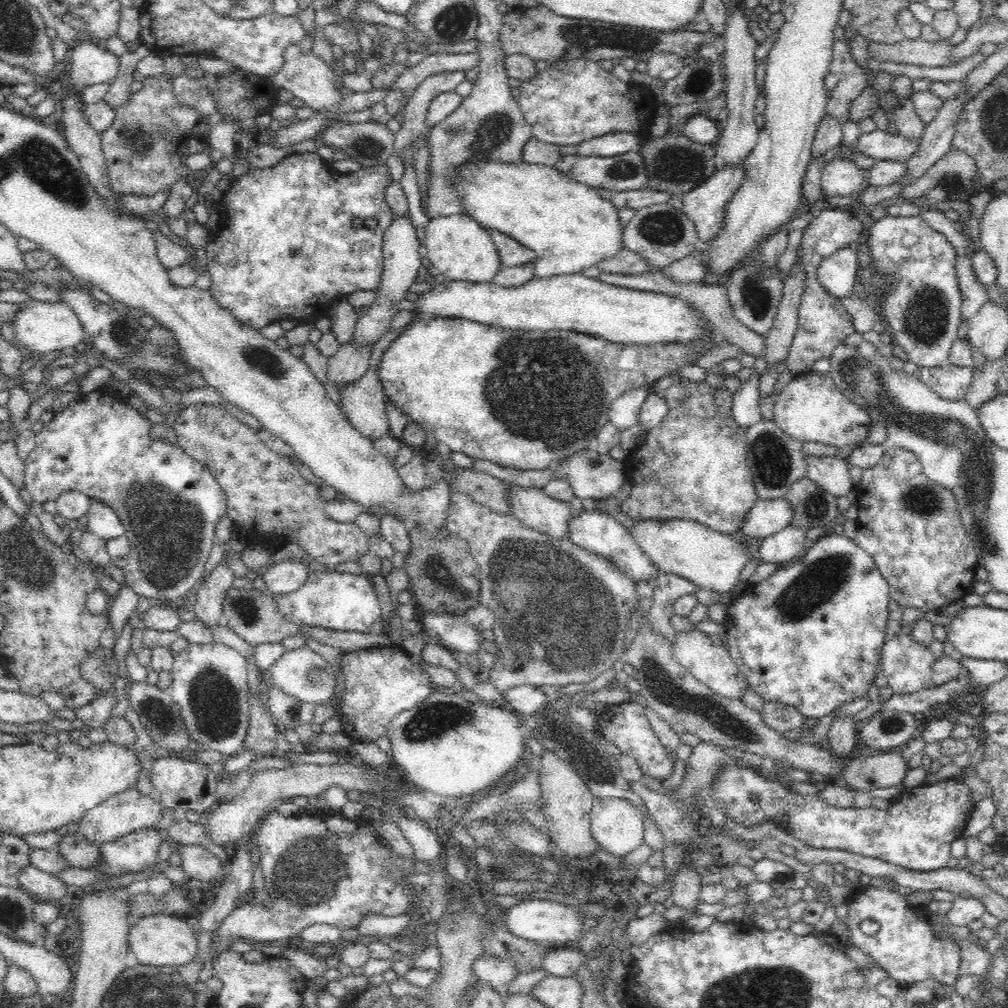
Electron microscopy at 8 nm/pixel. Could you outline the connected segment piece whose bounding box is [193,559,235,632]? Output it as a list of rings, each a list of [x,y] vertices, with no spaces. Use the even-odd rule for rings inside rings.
[[[222,561],[212,570],[212,574],[197,591],[196,602],[193,606],[198,622],[207,628],[214,630],[222,622],[223,603],[227,598],[227,593],[232,588],[235,579],[229,562]]]

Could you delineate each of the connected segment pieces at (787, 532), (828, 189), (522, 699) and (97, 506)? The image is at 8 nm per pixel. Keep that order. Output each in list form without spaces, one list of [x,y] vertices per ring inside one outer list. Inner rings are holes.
[[[790,525],[777,534],[764,538],[758,548],[759,562],[778,565],[790,563],[804,549],[806,534],[806,531]]]
[[[835,158],[824,166],[821,174],[821,188],[824,197],[844,198],[865,190],[867,186],[860,169],[852,161]]]
[[[514,686],[506,692],[502,692],[502,696],[502,704],[521,716],[540,714],[548,706],[548,696],[538,687]]]
[[[91,500],[86,518],[87,531],[106,542],[125,535],[124,526],[115,511],[100,500]]]

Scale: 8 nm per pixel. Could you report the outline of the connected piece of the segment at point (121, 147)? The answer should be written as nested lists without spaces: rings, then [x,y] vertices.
[[[163,74],[146,78],[142,89],[116,108],[112,124],[101,132],[111,190],[118,195],[152,196],[170,190],[180,180],[195,188],[200,173],[188,168],[184,160],[211,148],[208,136],[212,126],[210,116],[178,103],[171,82]]]

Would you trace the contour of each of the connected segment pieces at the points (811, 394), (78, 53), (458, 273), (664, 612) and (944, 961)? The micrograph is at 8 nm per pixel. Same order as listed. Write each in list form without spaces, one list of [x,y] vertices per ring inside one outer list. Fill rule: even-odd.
[[[809,372],[800,374],[777,394],[773,408],[773,421],[788,436],[803,442],[819,442],[835,446],[842,453],[866,443],[866,438],[874,425],[868,411],[847,399],[836,388],[828,374]]]
[[[77,42],[72,48],[68,67],[68,84],[74,89],[110,85],[120,71],[119,58],[106,48],[92,42]]]
[[[466,214],[432,218],[420,235],[422,243],[426,246],[427,258],[448,281],[487,283],[503,267],[488,230]]]
[[[659,572],[654,580],[655,591],[653,602],[648,612],[647,626],[651,626],[655,632],[660,632],[665,640],[671,644],[676,638],[677,632],[670,627],[669,618],[675,614],[674,600],[682,596],[696,594],[697,586],[692,582],[675,575]]]
[[[870,884],[866,892],[856,894],[856,898],[848,903],[849,911],[845,922],[850,930],[850,937],[847,939],[874,959],[901,986],[934,980],[943,988],[950,988],[961,978],[960,945],[956,940],[934,934],[931,924],[916,913],[919,907],[909,904],[897,890],[891,891],[883,886],[876,888]],[[862,920],[875,920],[880,924],[879,931],[873,935],[862,933],[859,927]]]

